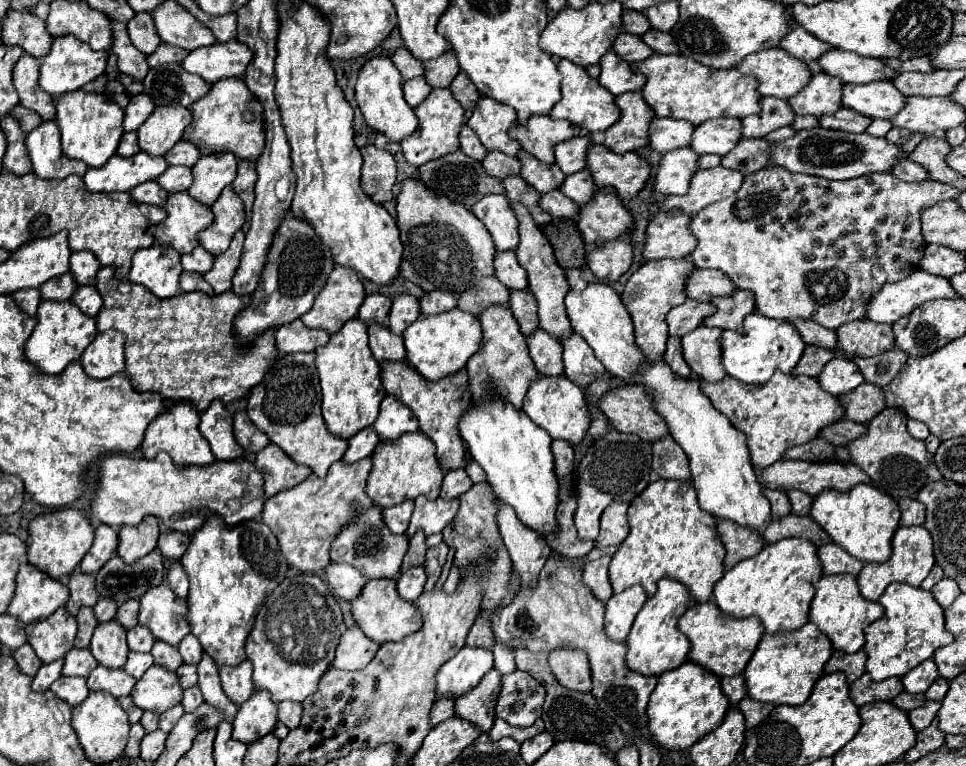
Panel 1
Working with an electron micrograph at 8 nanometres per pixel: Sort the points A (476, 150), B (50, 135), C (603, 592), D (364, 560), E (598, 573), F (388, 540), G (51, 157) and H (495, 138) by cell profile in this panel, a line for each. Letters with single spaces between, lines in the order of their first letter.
A
B G
C E
D F
H

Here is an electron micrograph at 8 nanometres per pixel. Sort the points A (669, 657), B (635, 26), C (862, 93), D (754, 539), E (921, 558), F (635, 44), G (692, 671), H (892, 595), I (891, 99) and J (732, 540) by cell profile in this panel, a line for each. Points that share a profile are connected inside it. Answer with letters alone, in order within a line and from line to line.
A
B
C I
D J
E
F
G
H

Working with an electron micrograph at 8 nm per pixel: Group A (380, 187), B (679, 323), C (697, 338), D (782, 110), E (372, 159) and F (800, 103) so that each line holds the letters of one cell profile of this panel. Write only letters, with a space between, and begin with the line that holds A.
A E
B
C
D
F

